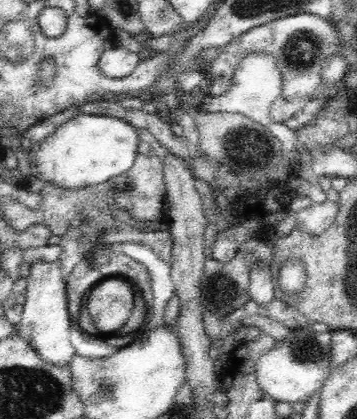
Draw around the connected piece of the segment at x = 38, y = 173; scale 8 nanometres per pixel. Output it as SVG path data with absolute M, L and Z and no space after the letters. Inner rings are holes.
M79 114L33 146L29 153L30 168L34 178L59 187L95 186L127 172L133 166L140 141L137 133L138 129L119 118Z

